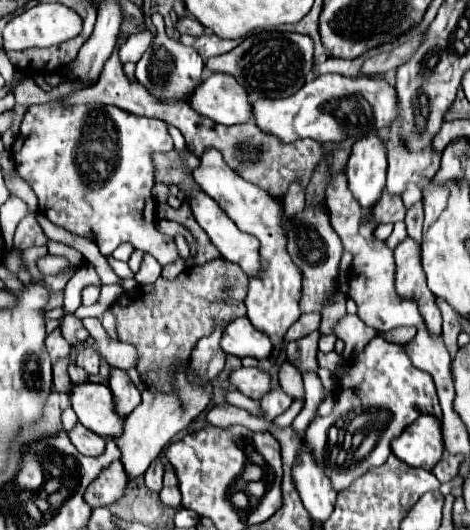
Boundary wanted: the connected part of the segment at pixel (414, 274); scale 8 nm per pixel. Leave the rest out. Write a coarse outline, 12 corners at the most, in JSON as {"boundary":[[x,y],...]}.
{"boundary":[[405,238],[395,248],[395,290],[415,300],[431,336],[441,314],[427,288],[419,246]]}

